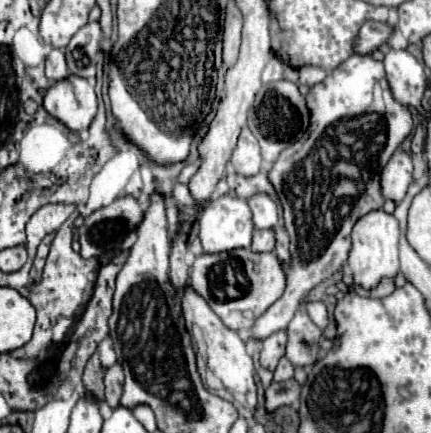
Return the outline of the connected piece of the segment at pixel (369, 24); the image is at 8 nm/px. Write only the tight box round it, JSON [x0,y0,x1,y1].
[354,21,394,55]

